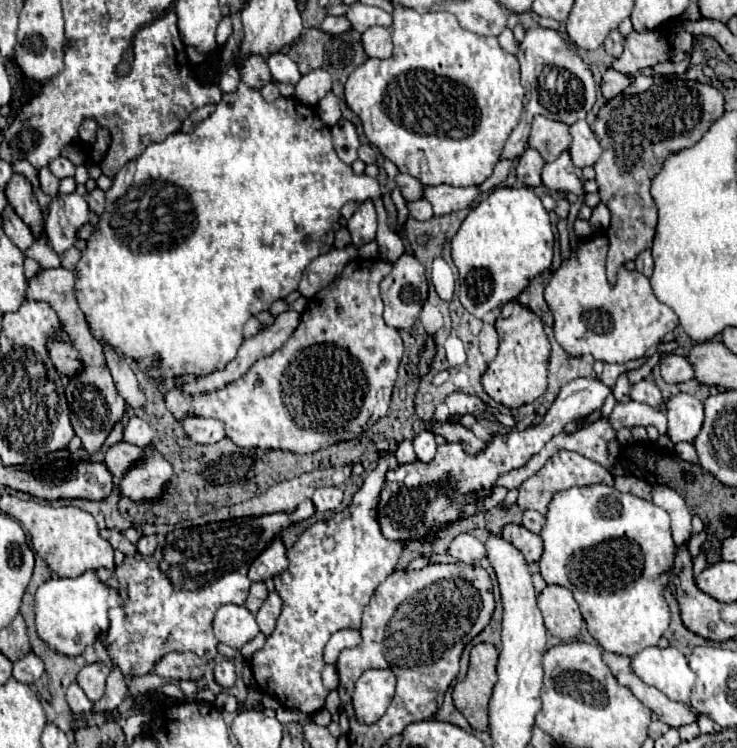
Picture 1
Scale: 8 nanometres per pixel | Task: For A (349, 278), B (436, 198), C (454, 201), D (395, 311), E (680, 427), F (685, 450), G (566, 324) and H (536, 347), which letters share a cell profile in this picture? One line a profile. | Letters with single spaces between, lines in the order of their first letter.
A
B C
D
E
F
G
H

